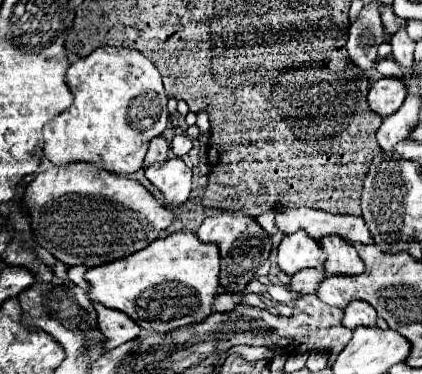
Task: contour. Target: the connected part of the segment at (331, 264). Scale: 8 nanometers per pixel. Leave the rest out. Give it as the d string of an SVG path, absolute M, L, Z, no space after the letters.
M330 235L330 237L322 237L320 245L328 255L328 259L324 263L326 273L358 275L364 271L364 263L362 263L356 247L350 241L346 241L338 235Z

